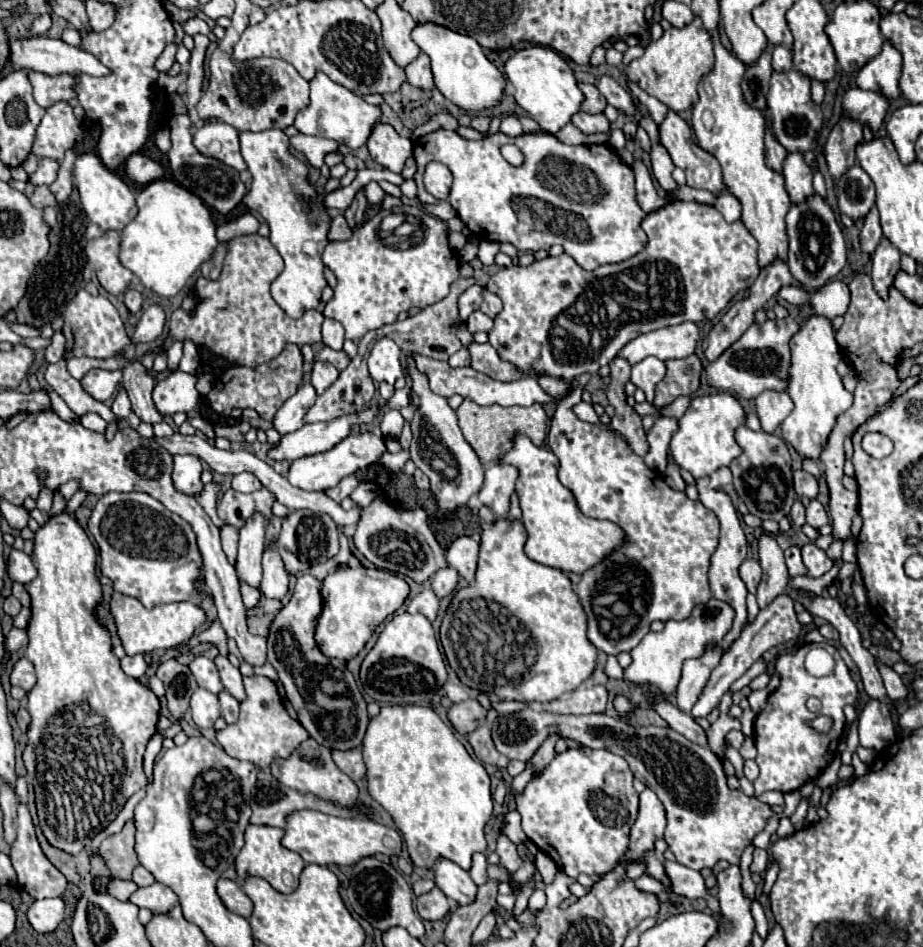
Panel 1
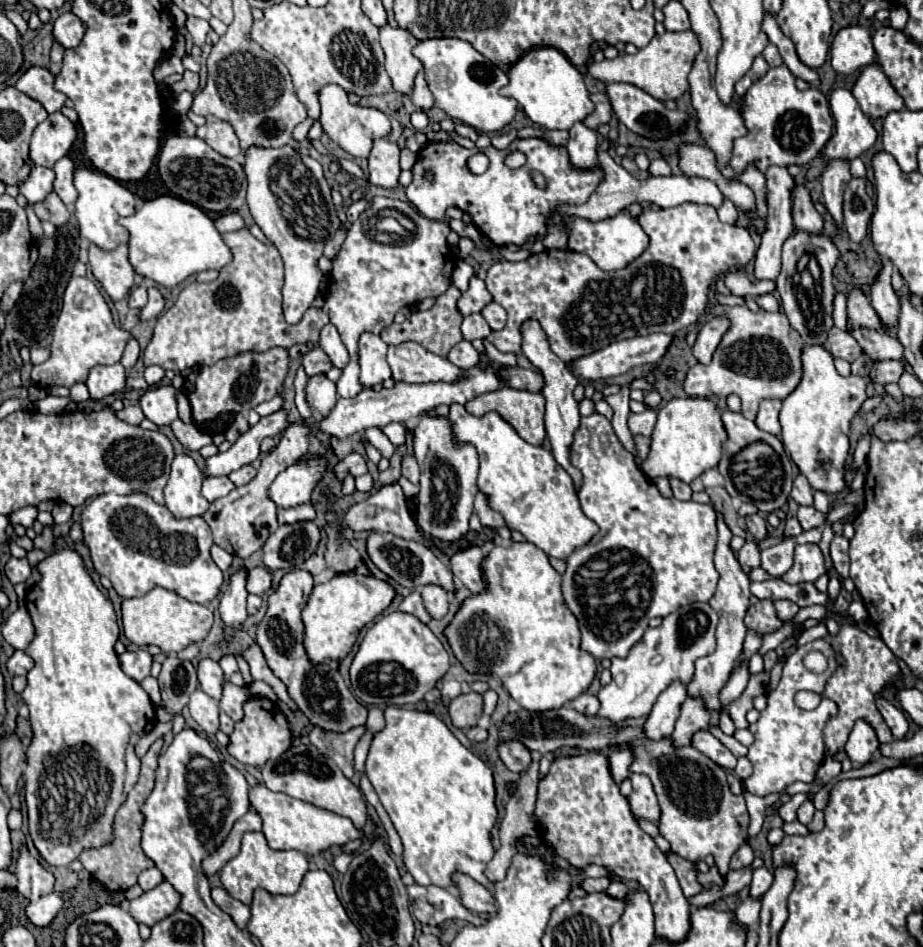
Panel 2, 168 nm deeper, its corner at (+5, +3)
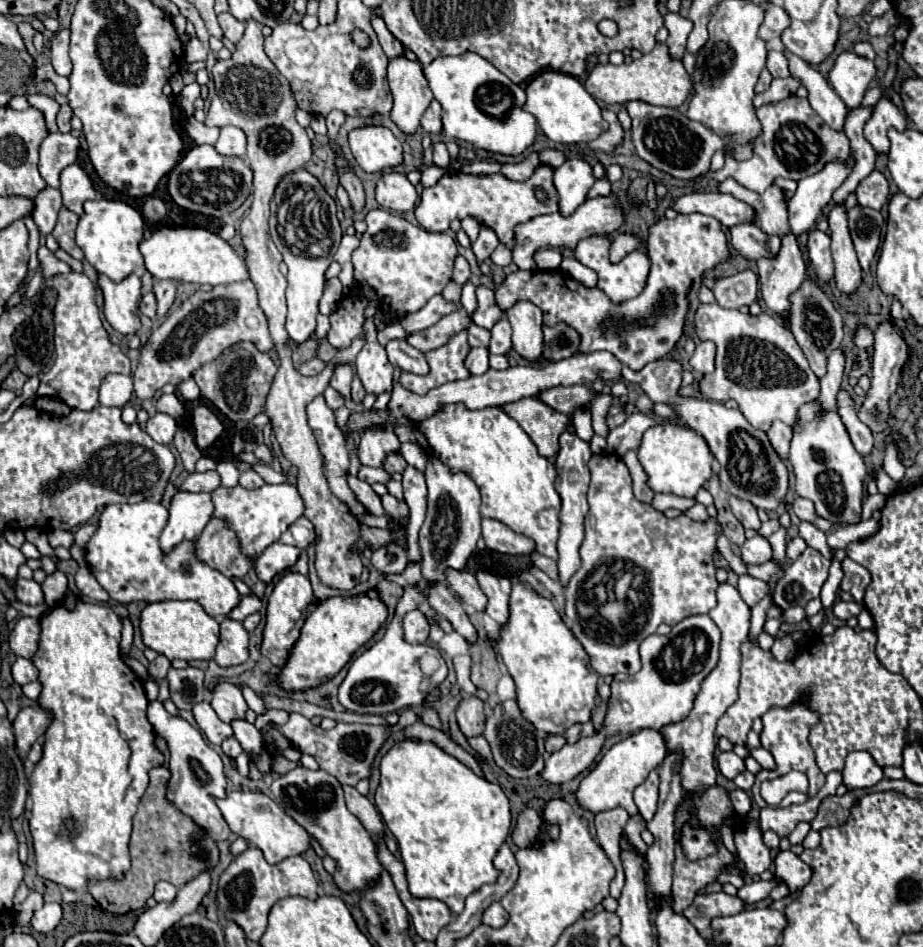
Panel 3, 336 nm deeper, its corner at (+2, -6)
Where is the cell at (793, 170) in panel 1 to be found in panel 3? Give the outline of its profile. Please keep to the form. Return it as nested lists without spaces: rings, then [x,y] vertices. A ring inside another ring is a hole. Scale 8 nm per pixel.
[[[817,228],[809,230],[807,238],[807,248],[809,248],[809,260],[815,266],[817,278],[819,280],[829,280],[833,276],[833,260],[829,252],[829,236]]]

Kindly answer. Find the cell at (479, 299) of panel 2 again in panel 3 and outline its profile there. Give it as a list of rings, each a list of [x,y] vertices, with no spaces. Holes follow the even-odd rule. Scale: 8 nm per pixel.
[[[479,286],[477,288],[477,310],[471,314],[471,320],[477,324],[477,326],[483,326],[487,330],[493,328],[493,324],[503,316],[503,312],[499,310],[499,306],[495,304],[495,296],[493,296],[493,290],[491,288],[485,288],[485,286]]]

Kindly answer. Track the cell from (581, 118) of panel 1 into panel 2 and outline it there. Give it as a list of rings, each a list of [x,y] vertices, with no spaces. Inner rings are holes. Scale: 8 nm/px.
[[[576,123],[570,129],[570,141],[566,145],[570,165],[578,171],[588,171],[598,167],[598,157],[596,157],[596,131],[590,131],[584,123]]]

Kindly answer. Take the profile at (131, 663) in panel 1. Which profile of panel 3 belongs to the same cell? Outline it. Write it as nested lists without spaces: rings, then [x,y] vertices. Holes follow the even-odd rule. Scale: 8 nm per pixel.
[[[157,656],[153,662],[149,662],[147,672],[149,672],[149,676],[153,676],[153,678],[161,680],[161,678],[165,678],[165,674],[167,674],[169,666],[171,666],[171,664],[169,664],[169,660],[167,660],[165,656]]]

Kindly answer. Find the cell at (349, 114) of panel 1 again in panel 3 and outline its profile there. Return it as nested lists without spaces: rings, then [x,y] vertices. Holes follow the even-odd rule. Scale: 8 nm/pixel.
[[[363,126],[351,130],[349,148],[365,172],[381,172],[403,160],[401,142],[385,126]]]

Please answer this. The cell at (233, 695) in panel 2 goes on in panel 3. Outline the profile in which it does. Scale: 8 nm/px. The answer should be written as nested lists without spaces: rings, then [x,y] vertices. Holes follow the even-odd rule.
[[[237,718],[237,720],[231,722],[231,726],[233,726],[233,732],[235,732],[235,738],[243,746],[243,752],[247,752],[247,754],[249,752],[251,754],[259,754],[261,752],[261,748],[263,748],[263,736],[261,736],[261,732],[251,722]]]

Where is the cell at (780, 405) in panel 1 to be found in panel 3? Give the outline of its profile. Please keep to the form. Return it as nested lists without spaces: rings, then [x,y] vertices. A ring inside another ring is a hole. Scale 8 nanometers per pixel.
[[[775,420],[771,424],[771,428],[767,430],[767,436],[769,436],[775,452],[781,458],[787,458],[787,454],[789,454],[789,442],[791,442],[791,428],[787,424],[781,424],[779,420]]]

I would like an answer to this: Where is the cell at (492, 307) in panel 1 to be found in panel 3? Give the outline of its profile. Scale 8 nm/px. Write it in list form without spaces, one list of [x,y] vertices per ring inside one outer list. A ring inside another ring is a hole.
[[[505,316],[491,328],[491,346],[489,352],[493,354],[505,354],[511,350],[511,328],[509,328],[509,320],[505,320]]]

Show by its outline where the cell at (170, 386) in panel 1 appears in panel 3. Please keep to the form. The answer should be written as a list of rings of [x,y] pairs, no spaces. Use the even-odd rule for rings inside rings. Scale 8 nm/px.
[[[157,412],[147,420],[147,434],[159,444],[171,444],[177,432],[177,422],[173,416]]]

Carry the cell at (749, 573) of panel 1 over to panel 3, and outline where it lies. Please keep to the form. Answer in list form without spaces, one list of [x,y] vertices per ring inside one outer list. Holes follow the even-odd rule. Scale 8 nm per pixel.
[[[757,534],[755,538],[745,540],[741,558],[743,558],[745,564],[751,566],[751,564],[763,564],[763,562],[767,562],[771,558],[771,554],[773,554],[771,552],[771,544],[761,534]]]

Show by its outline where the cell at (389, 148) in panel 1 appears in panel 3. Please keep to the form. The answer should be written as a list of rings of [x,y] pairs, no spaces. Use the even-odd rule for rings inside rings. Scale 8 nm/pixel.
[[[387,172],[381,176],[377,182],[377,202],[393,212],[405,212],[415,208],[417,202],[417,192],[415,186],[407,180],[405,174],[401,172]]]

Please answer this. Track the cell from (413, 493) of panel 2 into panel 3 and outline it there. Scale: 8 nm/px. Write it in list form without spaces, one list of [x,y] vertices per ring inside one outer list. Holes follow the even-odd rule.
[[[409,562],[405,572],[389,578],[397,584],[403,584],[403,598],[397,604],[397,612],[391,620],[391,624],[385,630],[385,636],[377,640],[369,650],[365,650],[361,656],[357,656],[347,672],[347,678],[339,686],[339,702],[359,714],[391,714],[399,712],[403,708],[419,706],[425,702],[425,696],[435,690],[445,678],[447,678],[447,664],[439,648],[429,644],[409,644],[401,636],[401,618],[407,610],[417,608],[417,602],[423,600],[421,590],[415,586],[421,582],[421,562]]]

